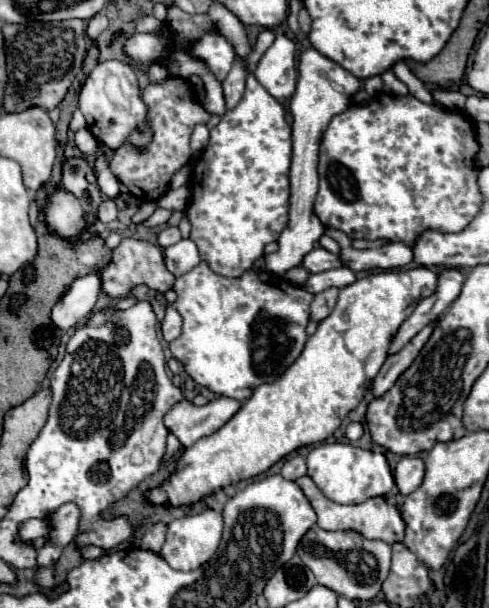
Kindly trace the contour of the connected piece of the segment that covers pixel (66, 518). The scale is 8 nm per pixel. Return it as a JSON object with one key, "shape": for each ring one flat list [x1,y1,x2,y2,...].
{"shape":[[64,503,62,507,56,509,56,513,54,513,54,529,52,529,52,533,48,537,48,543,38,551,38,567,40,569,36,573,36,581,42,587,52,587,52,583,54,583,52,563,60,557,62,549,76,535,78,519,80,519,80,511,78,511,76,503]]}

